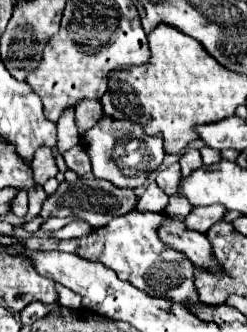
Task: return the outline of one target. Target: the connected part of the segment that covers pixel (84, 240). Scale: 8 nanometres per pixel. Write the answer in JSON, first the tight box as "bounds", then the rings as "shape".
{"bounds":[24,212,198,302],"shape":[[[128,212],[110,224],[96,228],[92,234],[72,240],[57,240],[54,238],[24,238],[26,248],[34,250],[60,250],[60,252],[74,252],[86,260],[102,262],[112,268],[122,280],[128,280],[132,286],[140,288],[150,296],[162,296],[168,300],[178,302],[198,302],[198,294],[194,292],[194,266],[192,262],[182,256],[182,252],[174,252],[166,248],[156,236],[158,224],[162,216],[152,212]]]}

